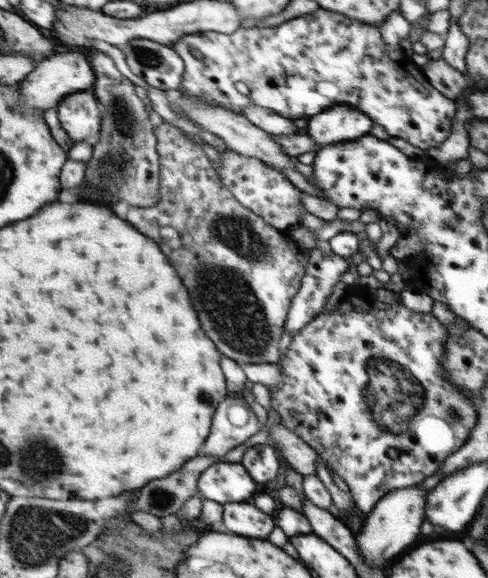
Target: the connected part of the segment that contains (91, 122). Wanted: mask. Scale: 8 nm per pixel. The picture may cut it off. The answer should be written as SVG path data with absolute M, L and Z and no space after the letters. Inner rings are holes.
M80 91L60 101L57 108L61 127L75 142L101 132L100 101L95 93Z

